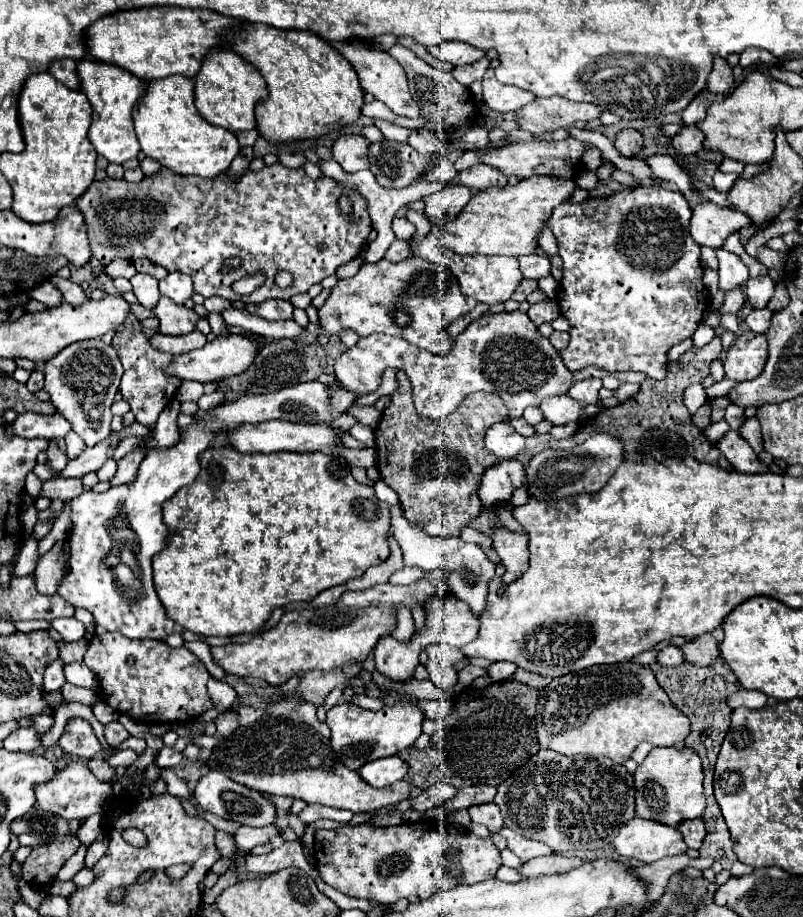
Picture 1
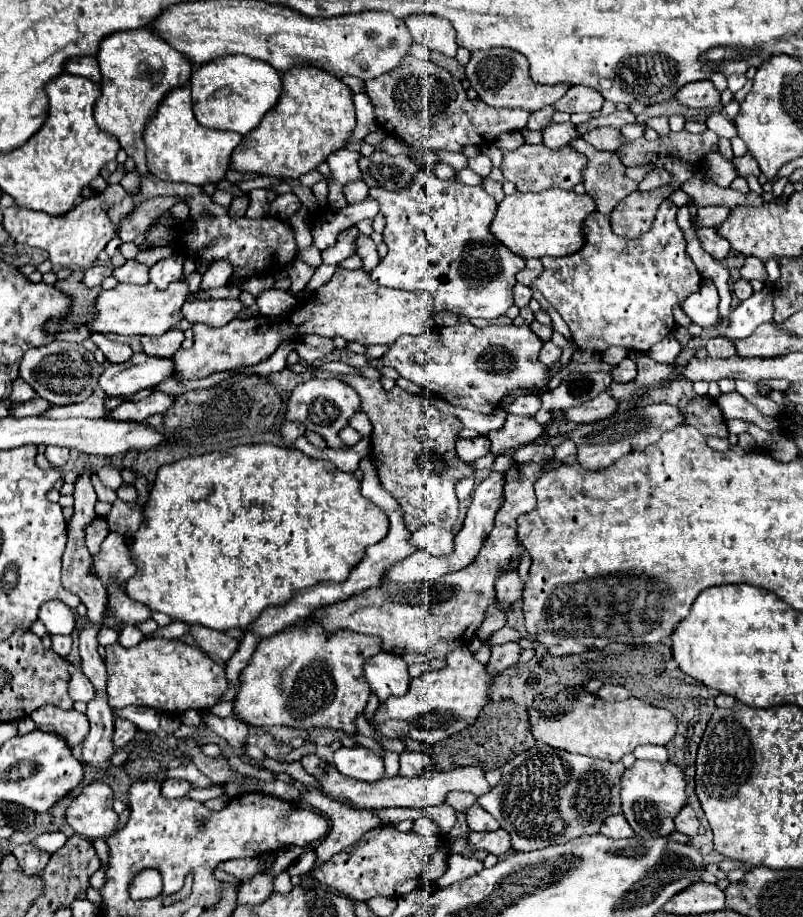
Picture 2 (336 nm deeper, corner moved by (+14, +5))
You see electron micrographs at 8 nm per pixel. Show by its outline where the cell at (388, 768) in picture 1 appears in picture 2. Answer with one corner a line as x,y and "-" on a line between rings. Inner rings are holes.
342,747
334,753
336,769
358,781
378,781
384,777
384,761
366,747

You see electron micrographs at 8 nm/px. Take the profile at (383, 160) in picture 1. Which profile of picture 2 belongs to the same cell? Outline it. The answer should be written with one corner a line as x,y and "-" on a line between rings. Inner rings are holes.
374,151
370,157
360,157
362,181
368,187
382,187
386,191
404,189
412,183
418,167
406,155
388,155
384,151

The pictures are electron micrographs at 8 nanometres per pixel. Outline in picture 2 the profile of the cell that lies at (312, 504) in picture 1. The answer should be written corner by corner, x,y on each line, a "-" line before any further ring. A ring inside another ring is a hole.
238,445
224,453
208,453
200,457
186,457
172,465
164,465
158,469
156,481
150,489
150,497
144,505
144,521
136,531
130,543
130,557
136,565
136,575
128,581
126,593
130,599
146,605
152,611
162,611
176,621
184,623
200,623
208,629
226,631
226,629
244,629
248,627
266,607
282,605
290,601
300,589
312,587
322,581
346,581
350,571
364,559
366,545
378,543
388,533
388,517
382,509
362,497
360,481
352,473
340,471
334,463
324,459
310,459
304,453
292,447
276,447
276,445

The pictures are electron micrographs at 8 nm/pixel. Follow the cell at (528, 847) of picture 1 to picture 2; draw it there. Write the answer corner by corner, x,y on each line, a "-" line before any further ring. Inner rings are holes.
504,829
492,831
492,833
470,833
468,835
468,849
470,851
488,851
496,857
510,851
510,835

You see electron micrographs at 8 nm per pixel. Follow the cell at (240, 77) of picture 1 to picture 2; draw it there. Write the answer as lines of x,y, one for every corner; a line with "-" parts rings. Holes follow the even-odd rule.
222,57
194,69
190,79
194,115
208,129
236,131
240,135
258,127
282,93
282,73
252,57

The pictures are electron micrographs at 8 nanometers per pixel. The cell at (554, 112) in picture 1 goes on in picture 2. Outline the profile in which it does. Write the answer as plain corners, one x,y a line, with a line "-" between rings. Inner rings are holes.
572,87
566,97
562,97
562,101
556,101
554,107
556,111
564,111
564,113
592,113
592,111
598,111
604,103
604,97
600,93
596,93
594,89
590,87

